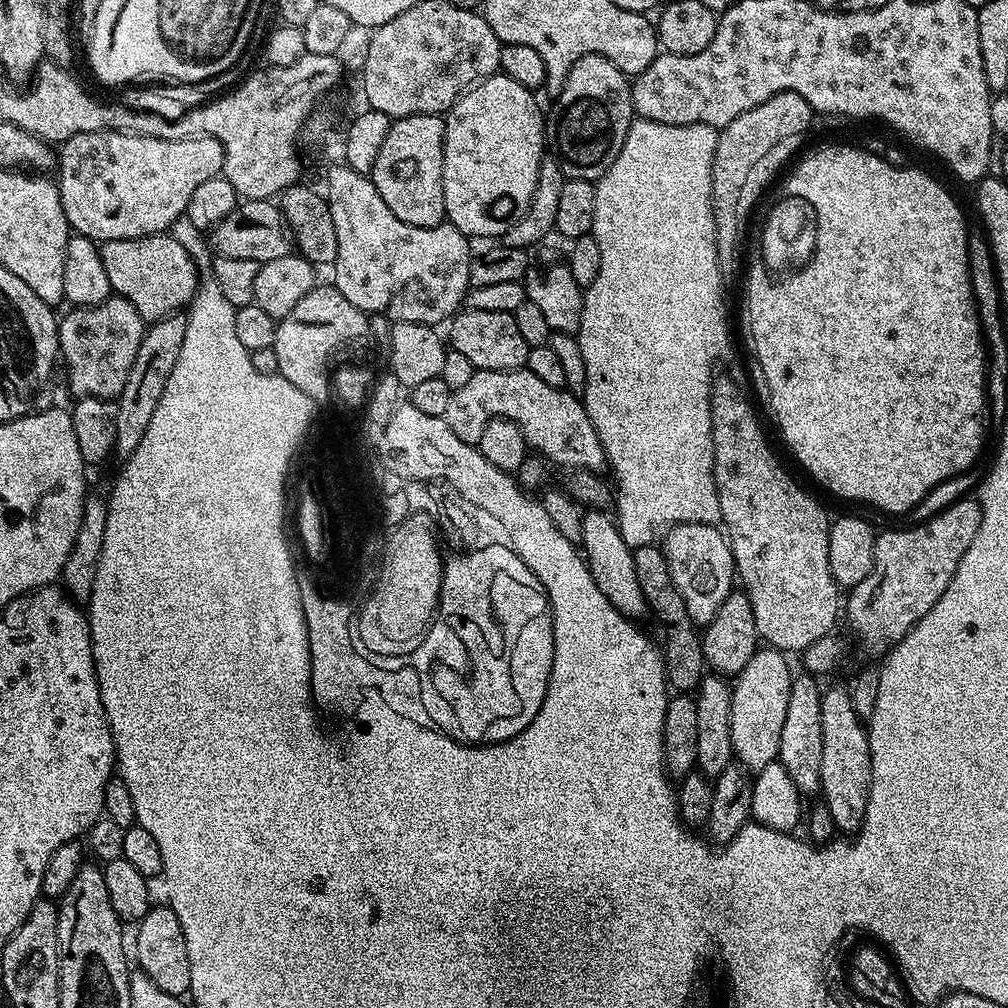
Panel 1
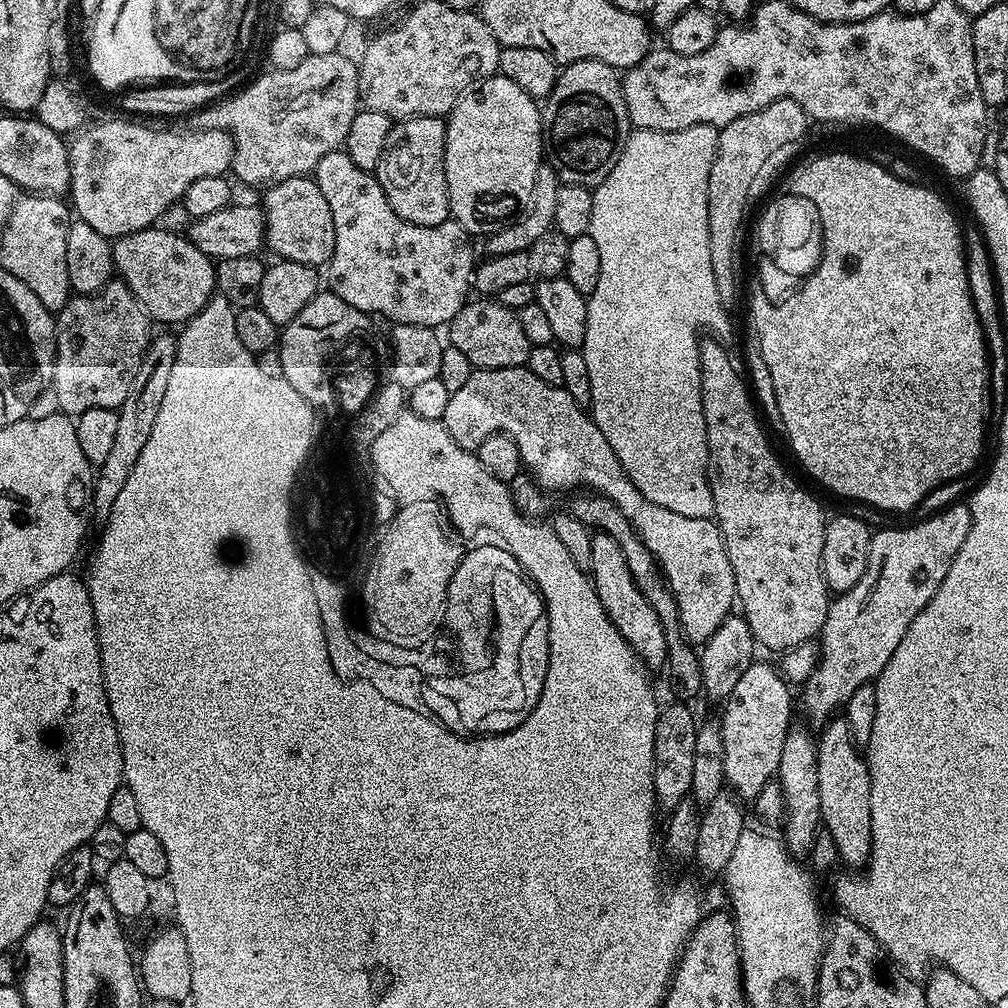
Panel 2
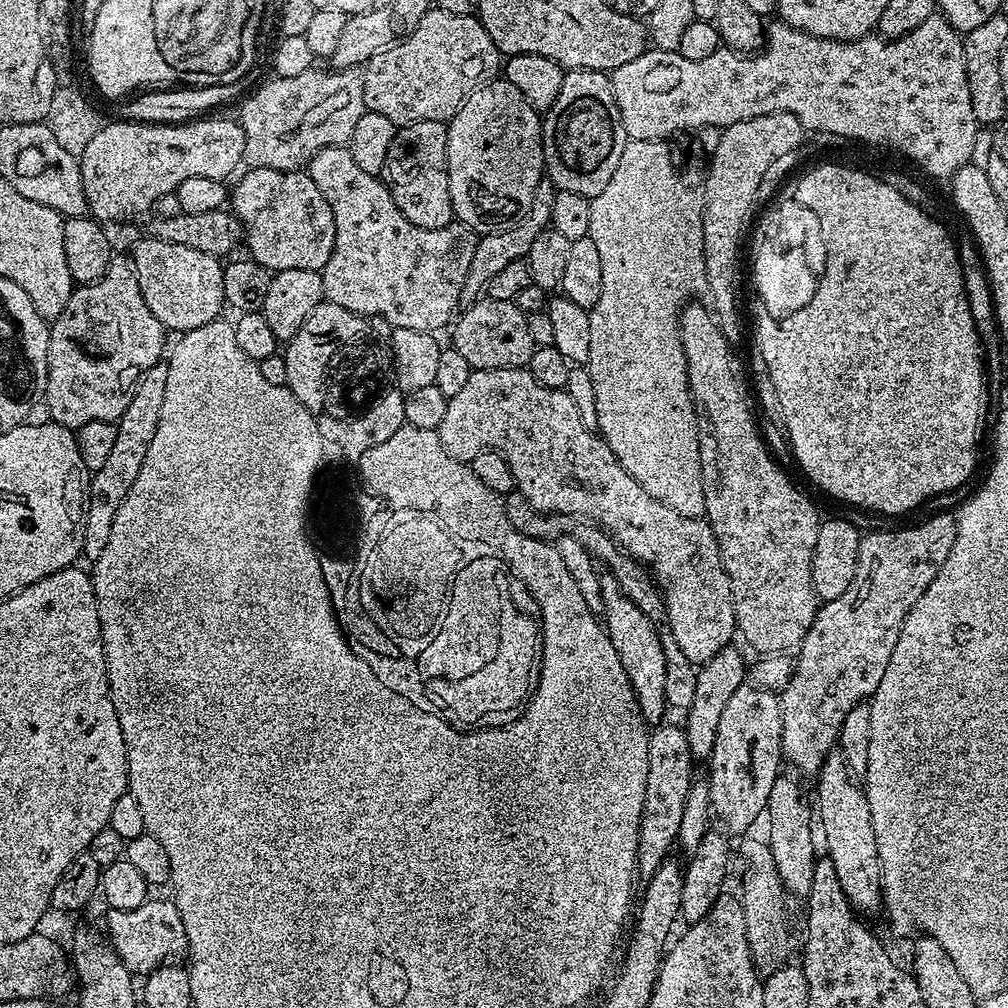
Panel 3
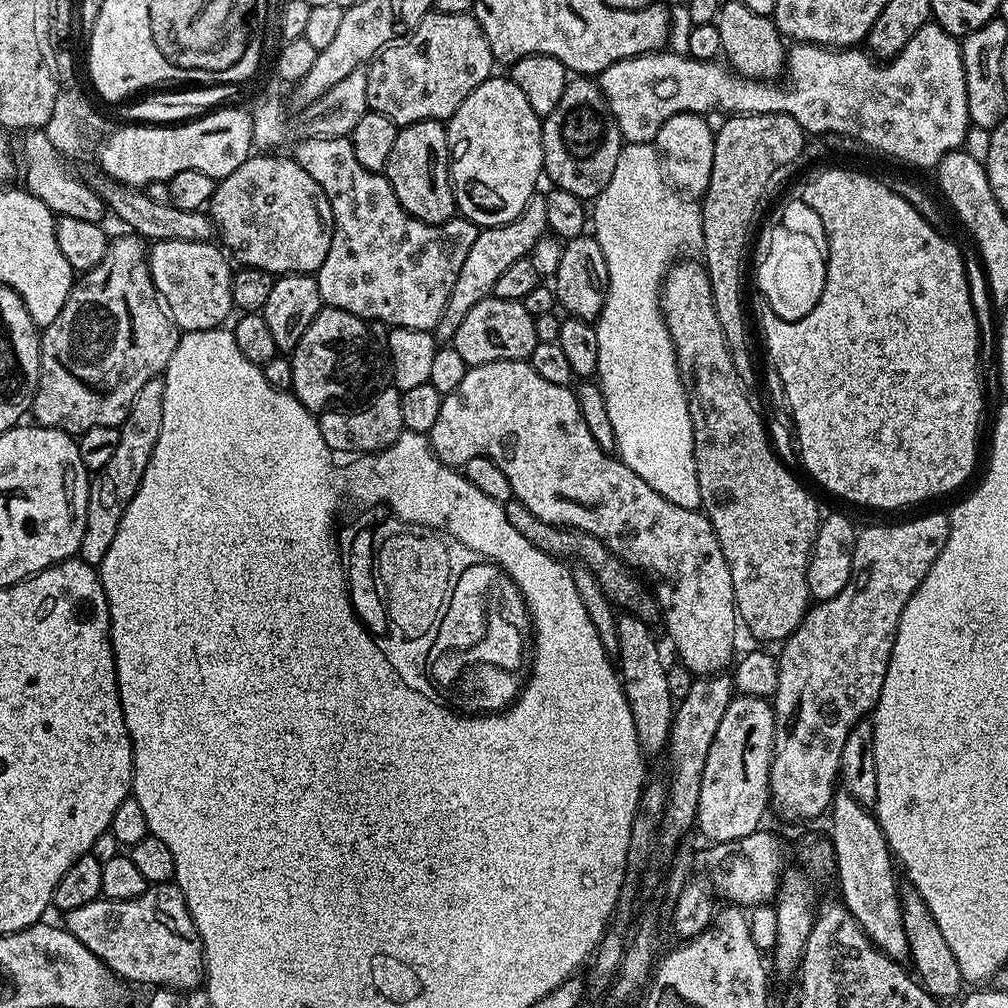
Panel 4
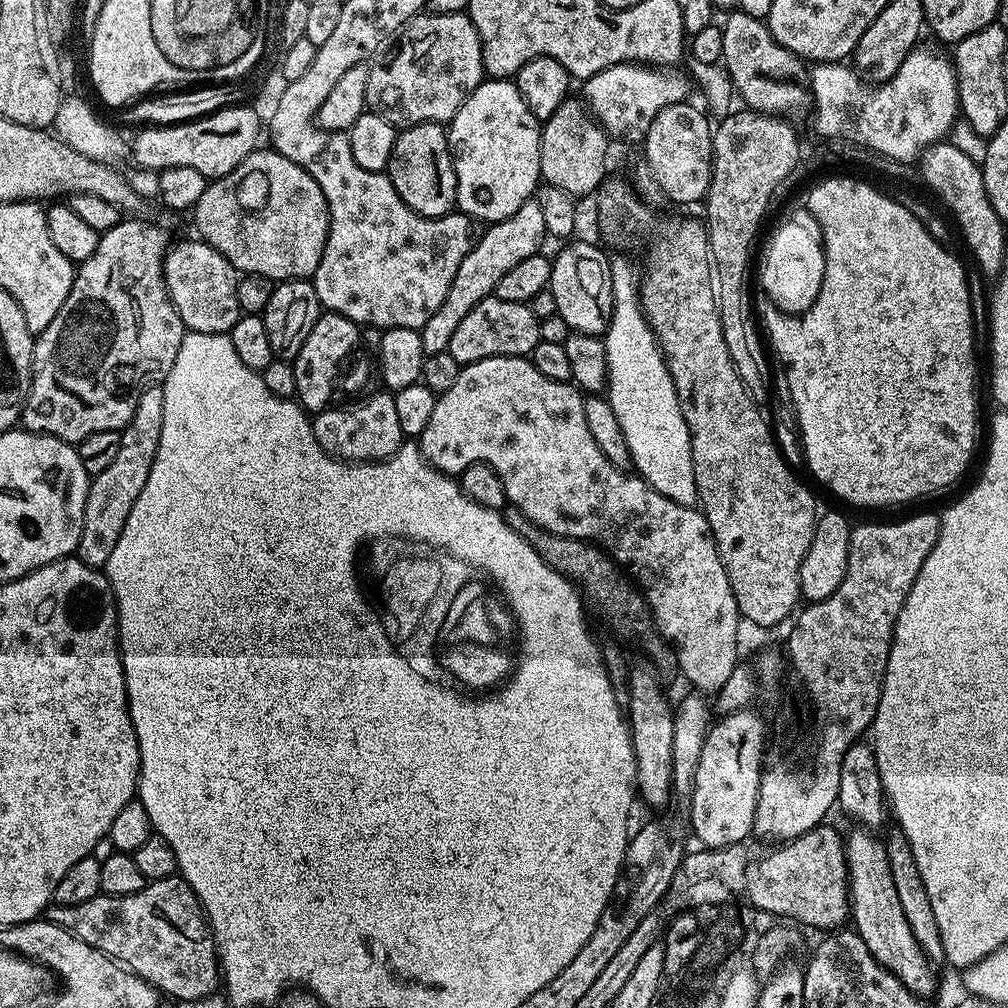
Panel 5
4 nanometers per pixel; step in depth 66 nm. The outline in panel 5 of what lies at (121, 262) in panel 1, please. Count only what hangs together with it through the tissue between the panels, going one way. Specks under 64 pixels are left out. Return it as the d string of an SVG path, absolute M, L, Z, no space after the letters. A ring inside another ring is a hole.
M193 238L193 240L184 240L181 244L173 243L164 256L164 281L168 297L172 299L172 305L178 310L187 331L202 334L228 334L240 320L242 313L238 306L236 267L225 256L218 254L218 250L214 250L214 246L210 246L205 240Z

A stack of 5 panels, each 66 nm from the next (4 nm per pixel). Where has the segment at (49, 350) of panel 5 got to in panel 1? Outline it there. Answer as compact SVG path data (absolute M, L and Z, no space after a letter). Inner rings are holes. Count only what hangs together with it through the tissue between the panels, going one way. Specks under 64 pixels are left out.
M111 295L101 304L89 308L73 307L72 312L61 315L58 320L60 330L60 350L62 364L68 367L68 388L73 397L97 396L103 400L119 397L120 391L126 386L126 378L130 374L130 366L134 366L134 358L138 354L138 346L146 331L146 321L130 306L130 302L121 296Z

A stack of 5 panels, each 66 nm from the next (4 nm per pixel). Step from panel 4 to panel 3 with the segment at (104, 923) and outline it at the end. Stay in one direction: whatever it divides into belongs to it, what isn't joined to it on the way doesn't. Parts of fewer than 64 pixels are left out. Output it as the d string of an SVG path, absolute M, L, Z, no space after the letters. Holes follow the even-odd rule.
M149 898L142 906L138 906L138 910L111 910L107 913L106 935L118 958L122 958L124 965L133 974L153 972L188 947L188 935L186 926L182 926L182 914L178 914L175 899L167 899Z

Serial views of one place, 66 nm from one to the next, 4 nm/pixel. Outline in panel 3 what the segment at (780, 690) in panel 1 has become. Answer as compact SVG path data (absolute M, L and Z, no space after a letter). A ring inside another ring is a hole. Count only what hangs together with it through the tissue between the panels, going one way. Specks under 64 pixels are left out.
M751 682L734 690L722 709L718 738L714 738L714 750L706 767L711 815L715 819L717 816L729 833L744 832L765 815L774 778L782 771L782 710L777 693Z

